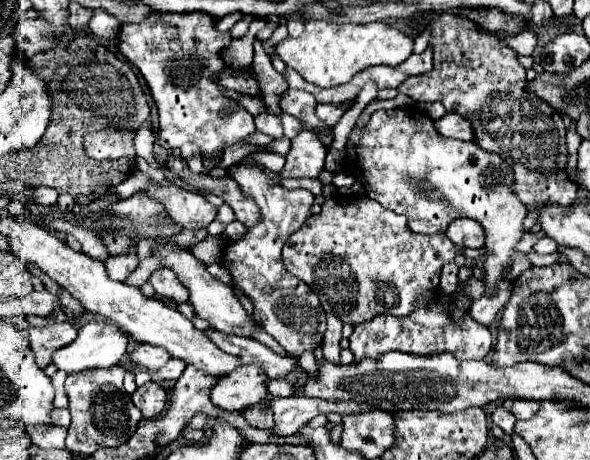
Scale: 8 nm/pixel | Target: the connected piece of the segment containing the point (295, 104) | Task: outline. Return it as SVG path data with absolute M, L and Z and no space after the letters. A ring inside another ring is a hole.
M285 90L283 96L281 96L281 102L279 102L281 110L303 120L305 128L307 130L323 130L327 134L331 134L331 128L329 126L323 126L319 122L319 118L315 116L315 98L313 94L309 92L303 92L303 90Z

